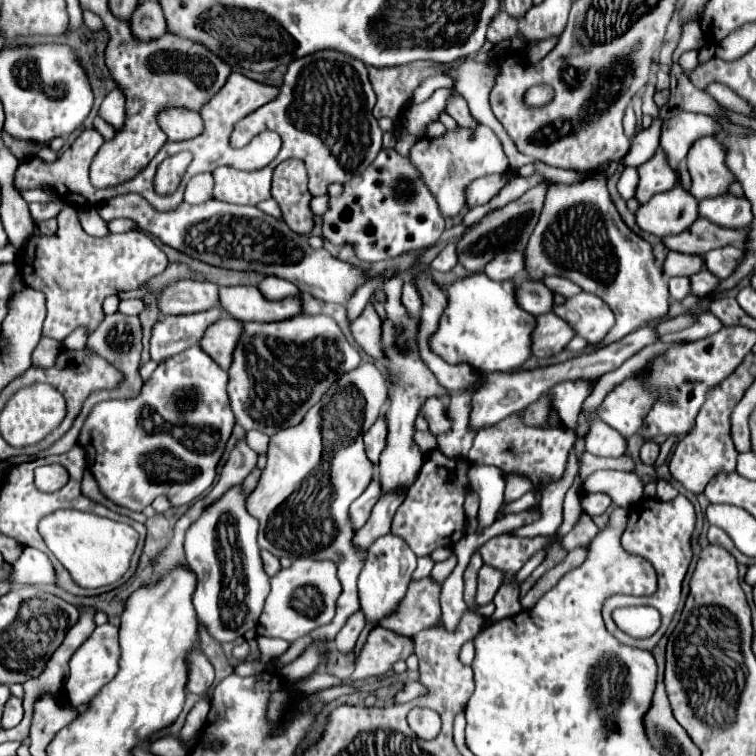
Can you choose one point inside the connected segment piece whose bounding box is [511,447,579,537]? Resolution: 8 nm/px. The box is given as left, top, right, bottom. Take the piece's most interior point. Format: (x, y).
(551, 505)

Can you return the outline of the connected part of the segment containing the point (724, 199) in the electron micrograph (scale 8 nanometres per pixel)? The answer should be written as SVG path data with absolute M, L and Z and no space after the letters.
M729 193L701 199L699 215L715 225L729 227L729 229L743 229L753 221L751 203L747 201L747 197L735 197Z

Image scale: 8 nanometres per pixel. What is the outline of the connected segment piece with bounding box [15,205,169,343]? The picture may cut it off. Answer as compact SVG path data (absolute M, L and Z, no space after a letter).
M67 205L59 213L57 233L51 237L33 235L15 257L21 281L31 289L41 291L47 299L43 337L51 337L59 343L77 327L87 327L87 333L93 333L105 319L103 299L107 295L135 289L133 285L145 283L163 273L169 265L167 255L143 231L91 237L83 231L77 217L77 211Z

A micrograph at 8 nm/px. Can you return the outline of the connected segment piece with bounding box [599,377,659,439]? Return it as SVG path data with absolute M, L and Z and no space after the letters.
M629 377L605 397L599 415L627 439L631 435L637 435L637 431L643 427L647 413L657 401L657 389L647 387L645 391L639 377Z

